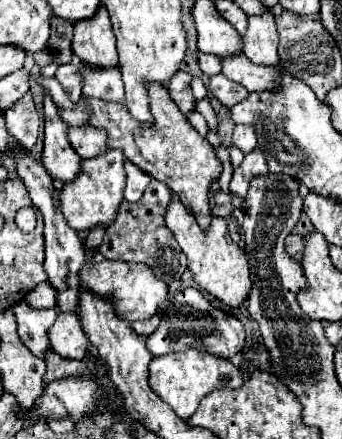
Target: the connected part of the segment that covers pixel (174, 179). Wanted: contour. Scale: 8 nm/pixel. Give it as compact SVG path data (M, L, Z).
M147 86L151 98L151 114L155 118L155 126L143 126L135 122L131 114L127 114L125 104L115 102L97 102L87 100L91 106L91 126L101 128L107 132L107 148L121 150L123 156L133 162L139 170L149 174L151 178L165 182L171 192L179 194L187 212L191 212L201 230L211 226L211 208L209 208L209 190L215 180L219 180L223 172L223 164L217 158L213 146L195 132L179 108L171 100L165 86Z

